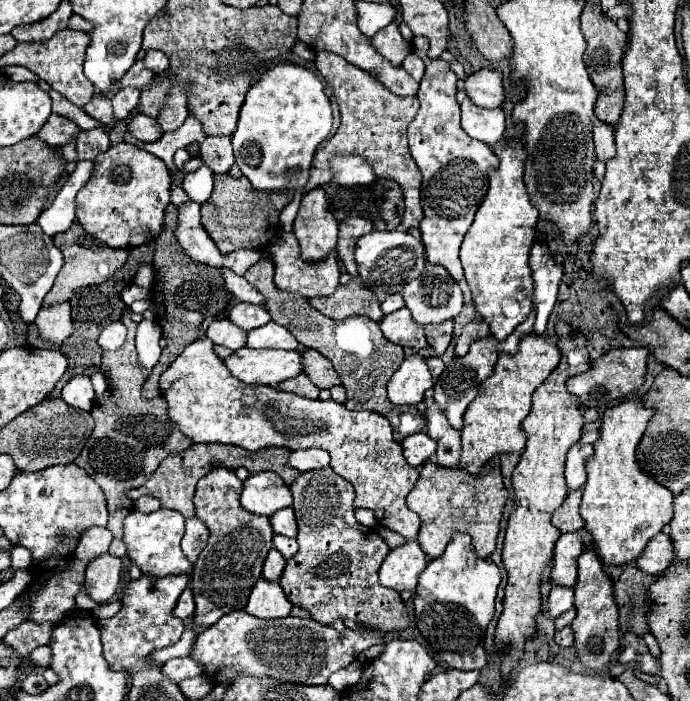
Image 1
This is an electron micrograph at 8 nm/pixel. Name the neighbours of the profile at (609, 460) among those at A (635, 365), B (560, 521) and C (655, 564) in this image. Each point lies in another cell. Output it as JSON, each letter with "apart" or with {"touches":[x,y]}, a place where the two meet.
{"A":{"touches":[611,404]},"B":{"touches":[579,508]},"C":{"touches":[647,544]}}

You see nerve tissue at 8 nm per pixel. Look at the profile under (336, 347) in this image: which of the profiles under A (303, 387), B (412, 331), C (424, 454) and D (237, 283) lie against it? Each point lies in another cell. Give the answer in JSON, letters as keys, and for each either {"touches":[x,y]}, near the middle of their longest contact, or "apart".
{"A":"apart","B":{"touches":[387,337]},"C":{"touches":[412,433]},"D":{"touches":[256,288]}}

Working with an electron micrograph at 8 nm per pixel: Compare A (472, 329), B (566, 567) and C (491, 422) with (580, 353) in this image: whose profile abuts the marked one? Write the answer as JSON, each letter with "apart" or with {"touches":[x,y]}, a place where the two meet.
{"A":"apart","B":{"touches":[553,549]},"C":{"touches":[532,397]}}

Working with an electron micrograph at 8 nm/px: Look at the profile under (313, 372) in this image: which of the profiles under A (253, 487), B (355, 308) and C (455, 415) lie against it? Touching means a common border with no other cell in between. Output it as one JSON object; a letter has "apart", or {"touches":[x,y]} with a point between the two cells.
{"A":"apart","B":"apart","C":"apart"}

